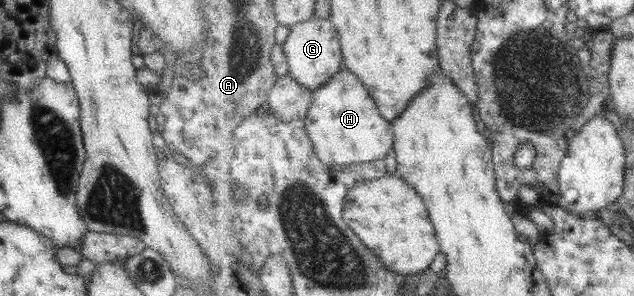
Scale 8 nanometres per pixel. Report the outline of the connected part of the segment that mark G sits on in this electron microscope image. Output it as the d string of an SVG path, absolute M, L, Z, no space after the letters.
M312 18L292 26L292 33L283 45L288 58L290 75L305 88L316 91L344 66L344 53L333 21L330 18Z

